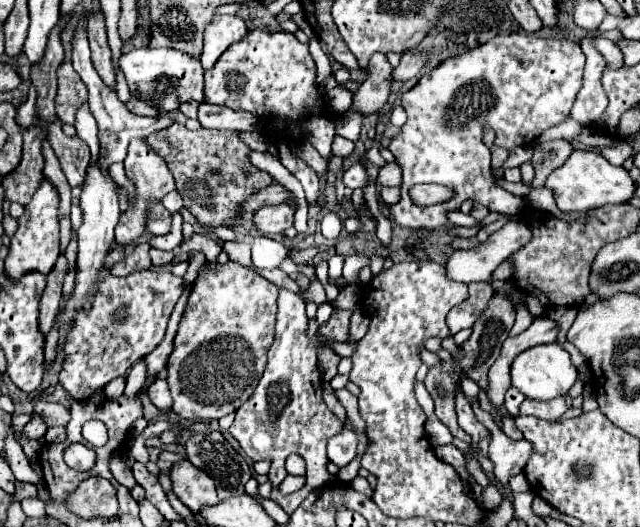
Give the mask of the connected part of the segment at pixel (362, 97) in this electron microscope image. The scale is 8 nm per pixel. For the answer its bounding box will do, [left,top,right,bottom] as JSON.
[353,54,393,114]

